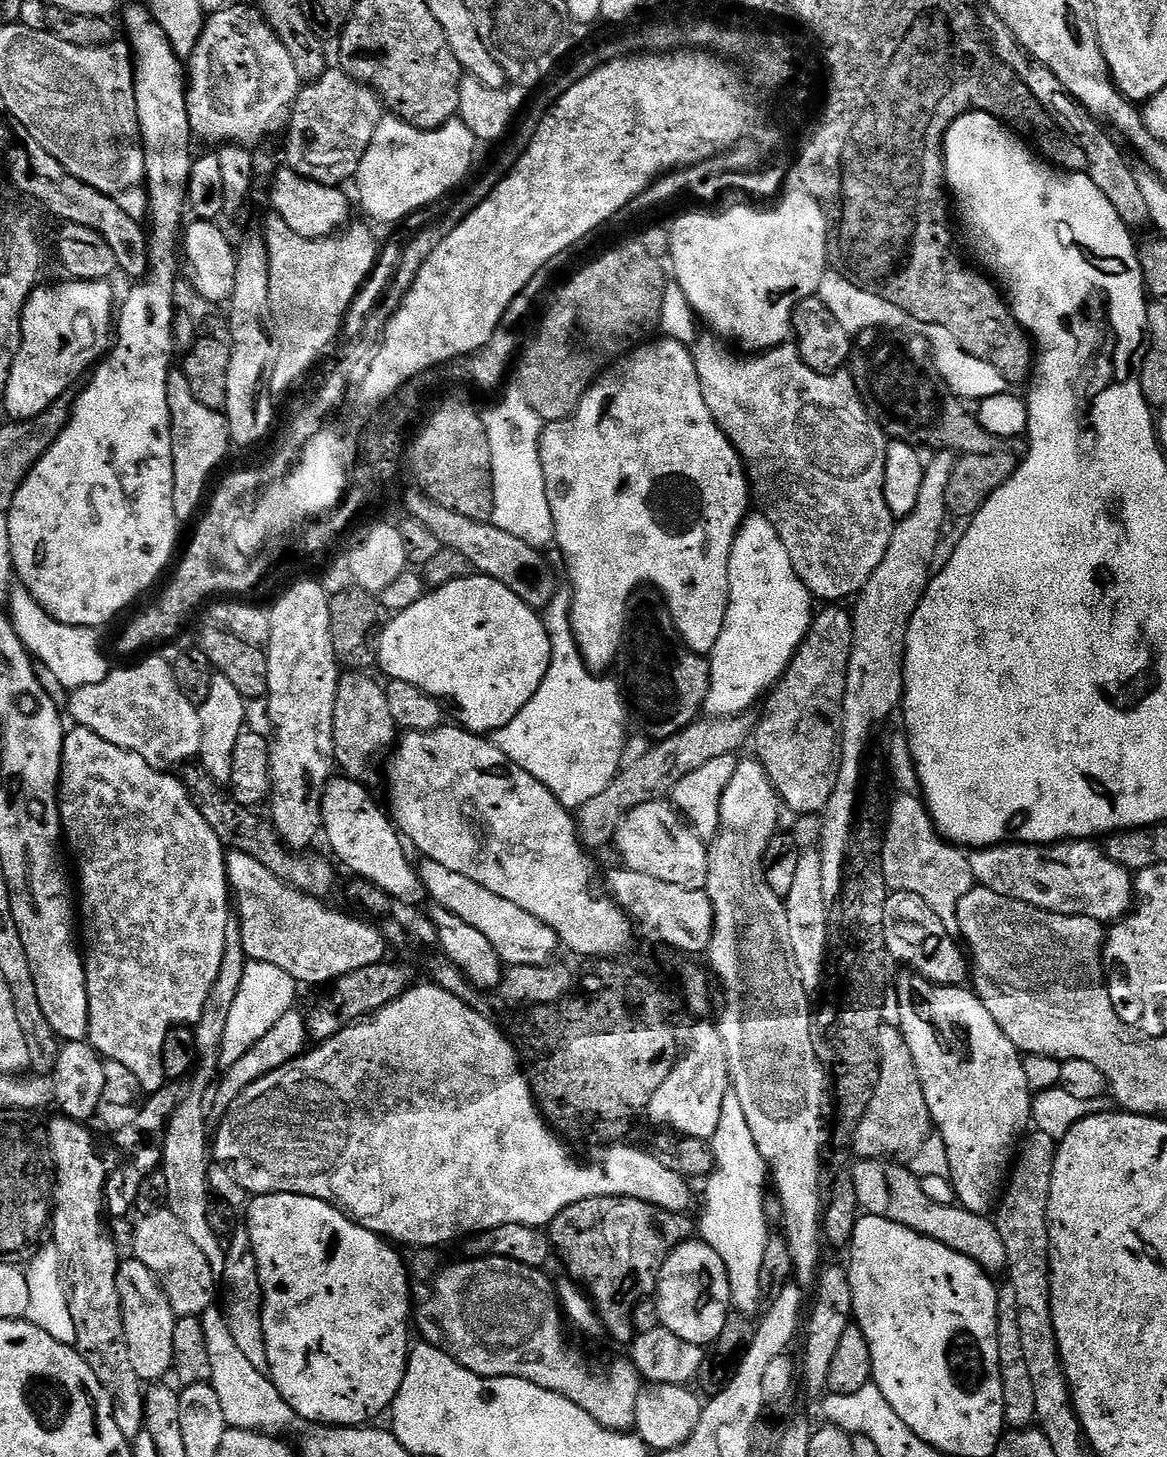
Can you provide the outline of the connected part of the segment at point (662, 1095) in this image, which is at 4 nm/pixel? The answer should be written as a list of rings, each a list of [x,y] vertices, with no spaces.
[[[696,1022],[688,1036],[688,1049],[683,1049],[676,1065],[670,1070],[670,1078],[658,1086],[654,1098],[650,1098],[646,1109],[656,1124],[665,1124],[665,1129],[682,1136],[693,1136],[711,1141],[718,1130],[718,1118],[722,1115],[722,1102],[730,1091],[728,1059],[722,1034],[715,1023]]]

